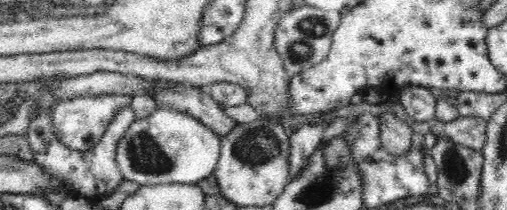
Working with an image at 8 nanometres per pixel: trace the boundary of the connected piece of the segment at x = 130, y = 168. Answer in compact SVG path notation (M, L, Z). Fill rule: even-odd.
M161 109L148 118L136 120L117 145L117 167L124 180L139 184L195 184L212 176L220 156L221 140L211 128L199 120L177 112Z

